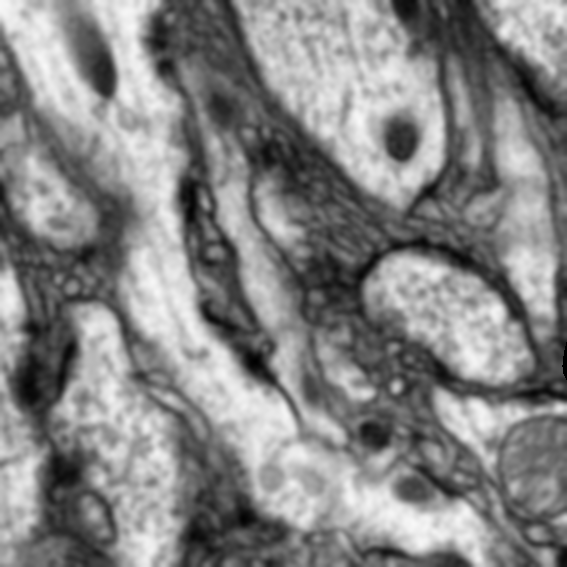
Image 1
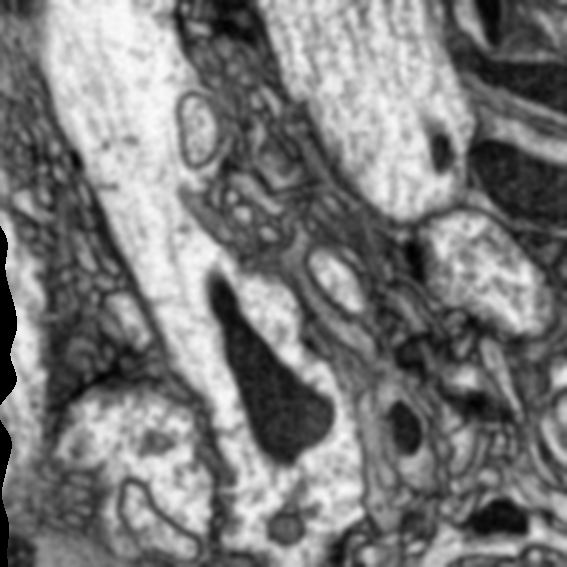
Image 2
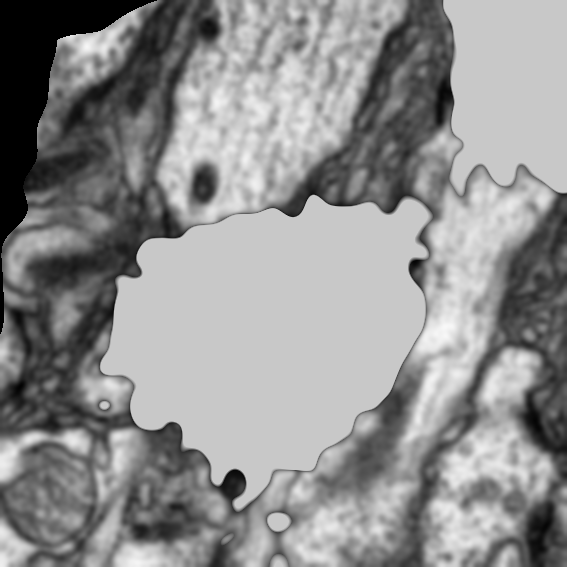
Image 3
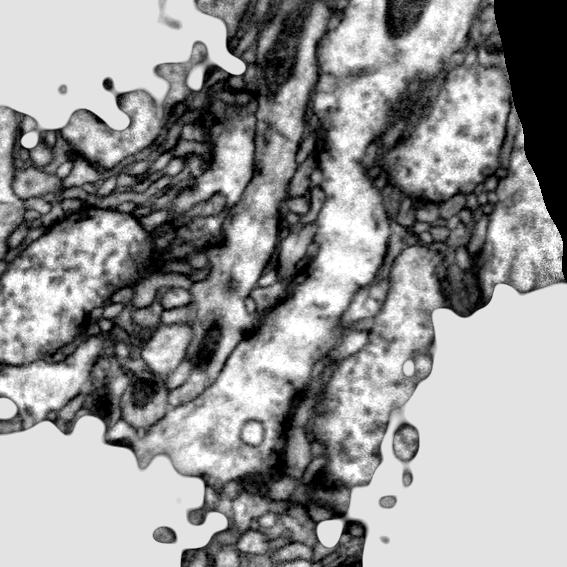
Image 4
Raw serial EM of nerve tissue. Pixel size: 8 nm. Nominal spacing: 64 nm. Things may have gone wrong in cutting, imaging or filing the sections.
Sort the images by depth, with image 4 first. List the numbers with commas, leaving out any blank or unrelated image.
4, 1, 3, 2

